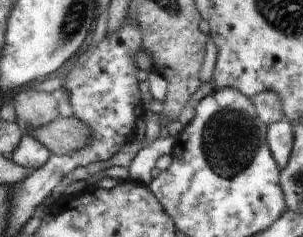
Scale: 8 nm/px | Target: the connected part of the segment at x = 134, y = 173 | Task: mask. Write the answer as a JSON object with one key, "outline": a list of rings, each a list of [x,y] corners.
{"outline":[[[159,136],[148,147],[140,150],[129,168],[131,180],[143,182],[144,186],[148,186],[148,182],[151,180],[149,173],[155,167],[155,162],[164,154],[171,155],[175,140],[176,138],[171,136],[167,136],[167,138]]]}

